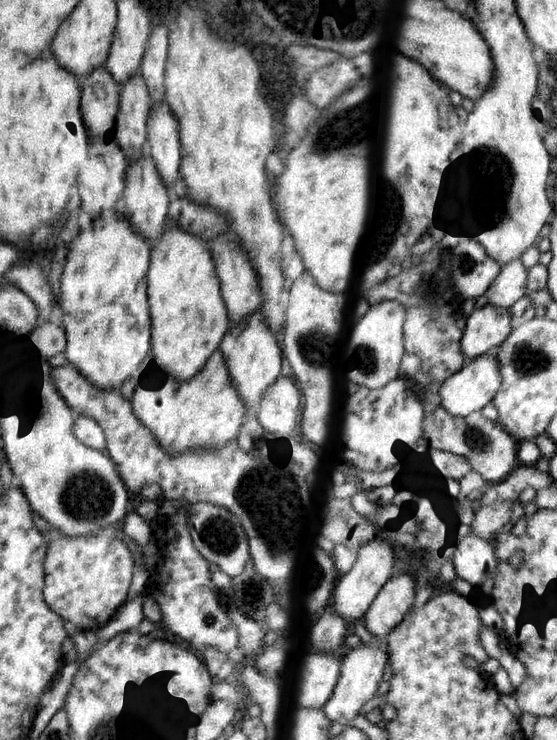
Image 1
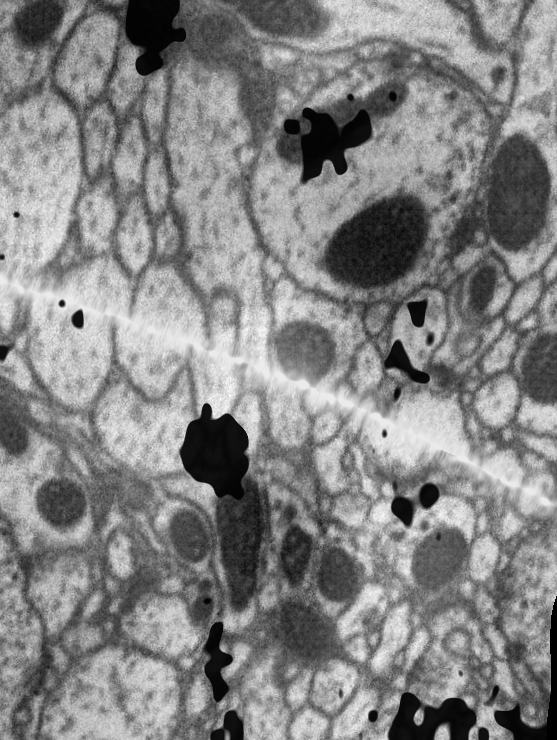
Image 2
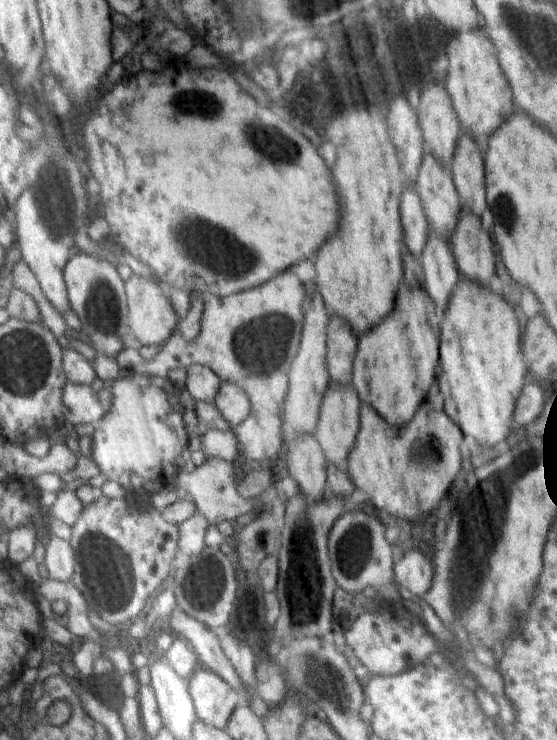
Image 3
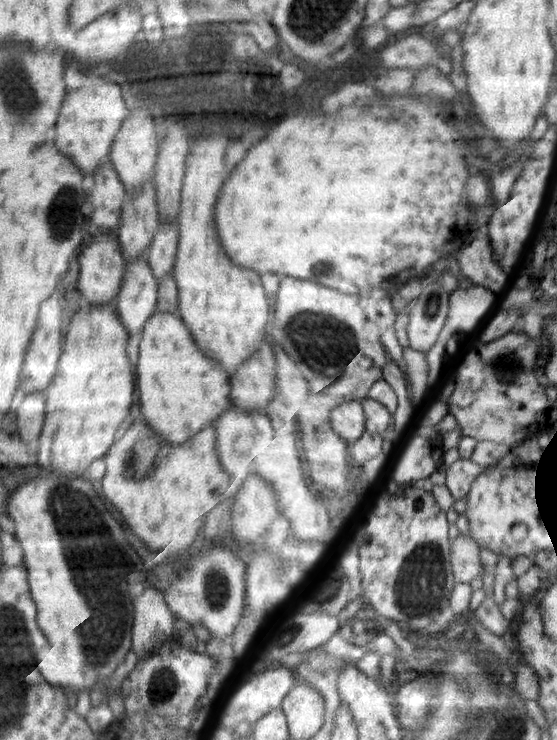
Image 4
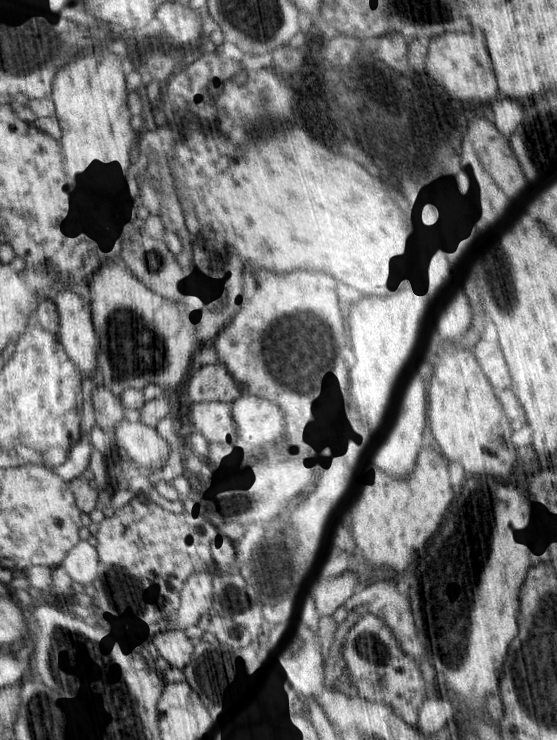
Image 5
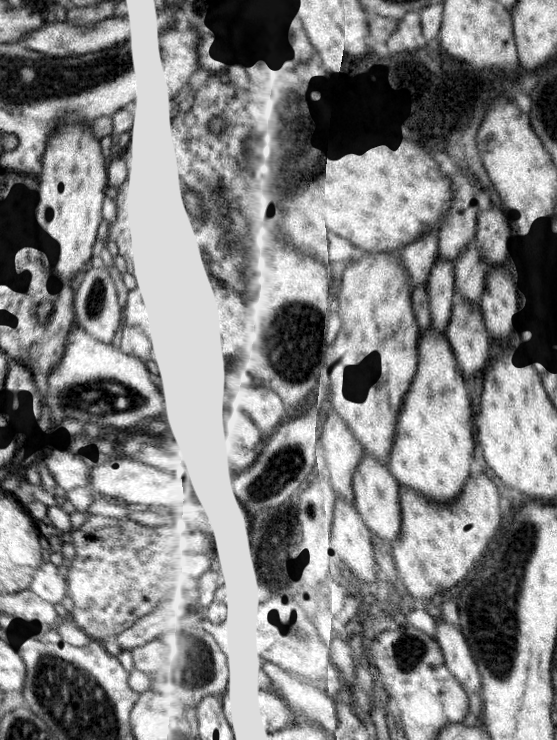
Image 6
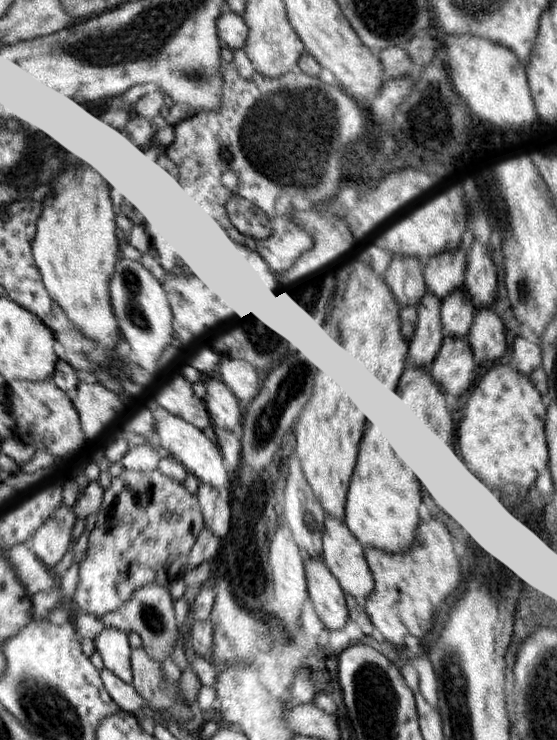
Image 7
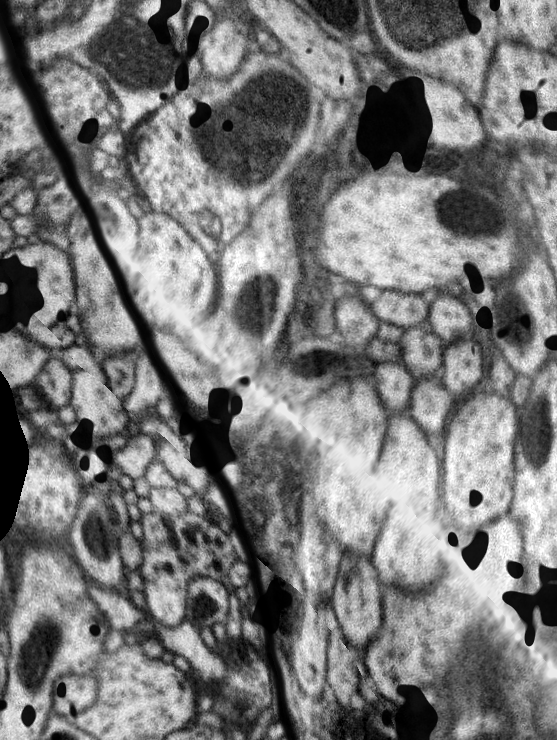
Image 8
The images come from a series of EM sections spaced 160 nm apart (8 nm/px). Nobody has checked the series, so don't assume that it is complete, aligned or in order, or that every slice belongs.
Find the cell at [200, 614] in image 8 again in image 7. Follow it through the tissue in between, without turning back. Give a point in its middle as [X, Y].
[151, 611]

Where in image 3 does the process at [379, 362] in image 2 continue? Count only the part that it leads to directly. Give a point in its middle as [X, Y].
[203, 385]

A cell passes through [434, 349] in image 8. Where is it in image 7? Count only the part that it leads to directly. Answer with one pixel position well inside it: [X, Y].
[457, 310]

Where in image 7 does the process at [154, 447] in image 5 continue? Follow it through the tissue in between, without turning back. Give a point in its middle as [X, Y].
[194, 449]

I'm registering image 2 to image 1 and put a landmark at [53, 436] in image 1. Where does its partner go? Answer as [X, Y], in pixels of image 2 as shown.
[22, 429]

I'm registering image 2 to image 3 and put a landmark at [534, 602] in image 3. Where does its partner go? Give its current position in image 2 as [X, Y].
[12, 598]

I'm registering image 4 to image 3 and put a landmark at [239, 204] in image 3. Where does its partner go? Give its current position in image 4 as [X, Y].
[333, 212]

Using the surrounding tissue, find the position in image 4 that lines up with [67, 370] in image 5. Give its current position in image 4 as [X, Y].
[469, 374]

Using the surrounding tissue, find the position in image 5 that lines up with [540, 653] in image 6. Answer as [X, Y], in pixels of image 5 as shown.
[493, 663]

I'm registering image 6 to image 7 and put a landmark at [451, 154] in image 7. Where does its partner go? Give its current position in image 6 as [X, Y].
[439, 123]

